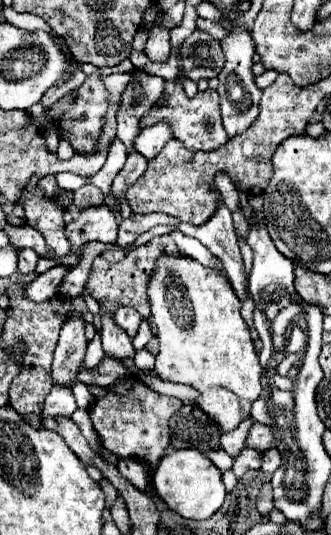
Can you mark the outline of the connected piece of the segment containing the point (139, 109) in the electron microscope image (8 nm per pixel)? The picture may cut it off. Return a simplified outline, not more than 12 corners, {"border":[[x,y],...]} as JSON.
{"border":[[138,72],[120,102],[116,138],[128,154],[166,80]]}

